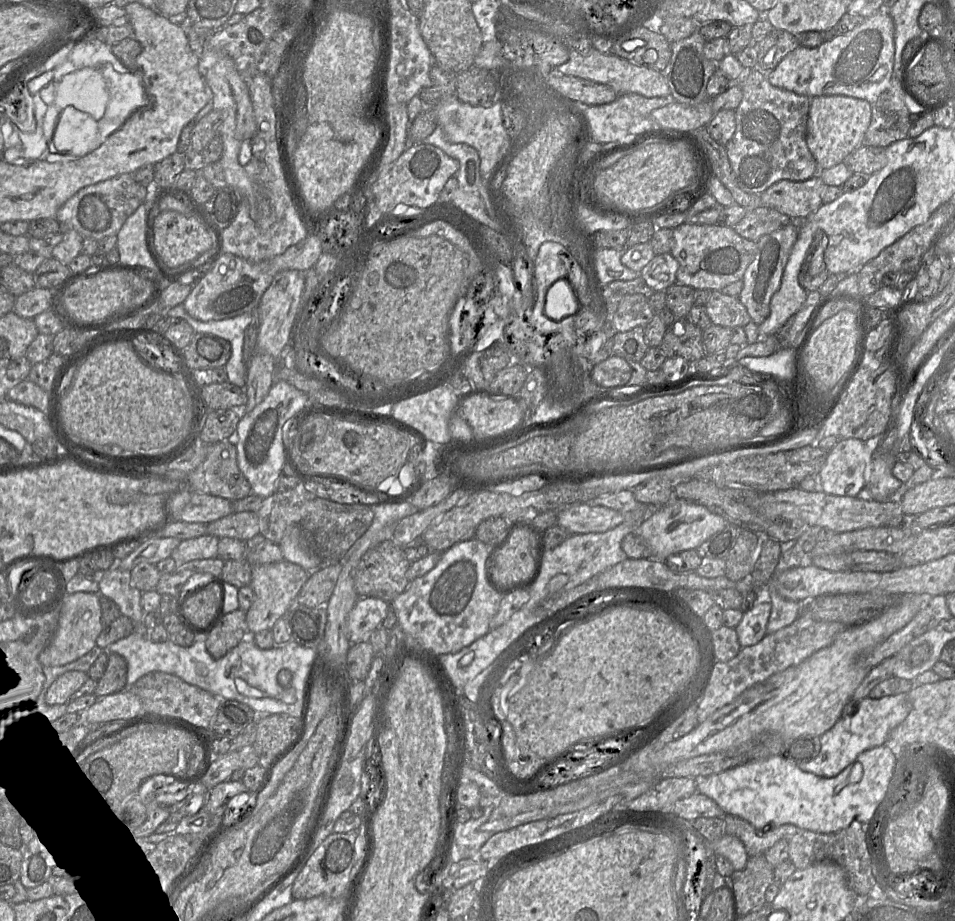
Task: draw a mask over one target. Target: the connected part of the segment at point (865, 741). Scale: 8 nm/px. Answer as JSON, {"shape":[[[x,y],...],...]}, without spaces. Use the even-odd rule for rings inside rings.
{"shape":[[[908,693],[878,699],[866,697],[859,701],[857,711],[853,715],[841,717],[832,728],[820,736],[821,749],[814,759],[796,765],[803,771],[821,777],[834,777],[863,751],[884,745],[888,734],[907,717],[910,710]]]}

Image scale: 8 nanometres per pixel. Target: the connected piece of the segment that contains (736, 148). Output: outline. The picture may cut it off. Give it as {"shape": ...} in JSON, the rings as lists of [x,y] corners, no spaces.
{"shape":[[[749,69],[738,81],[742,100],[735,109],[735,130],[726,151],[740,189],[761,194],[780,180],[804,181],[818,173],[818,165],[806,144],[811,98],[773,86],[765,72]]]}

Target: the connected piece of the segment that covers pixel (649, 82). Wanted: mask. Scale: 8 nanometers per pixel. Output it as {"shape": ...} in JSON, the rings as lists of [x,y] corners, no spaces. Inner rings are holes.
{"shape":[[[592,47],[589,51],[569,50],[566,63],[555,67],[564,75],[588,79],[611,87],[621,94],[637,93],[647,98],[663,97],[670,94],[669,86],[663,75],[656,70],[637,65],[613,54],[602,54]]]}

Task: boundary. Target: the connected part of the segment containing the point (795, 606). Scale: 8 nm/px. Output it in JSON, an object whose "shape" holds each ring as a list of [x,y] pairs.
{"shape":[[[760,589],[763,592],[763,600],[770,601],[771,604],[766,634],[773,634],[789,626],[799,617],[802,603],[786,600],[775,591]]]}

